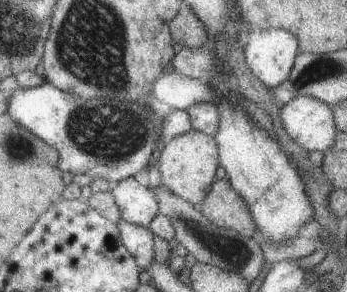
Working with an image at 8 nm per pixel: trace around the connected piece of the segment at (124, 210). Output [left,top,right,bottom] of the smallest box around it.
[109,176,158,228]

